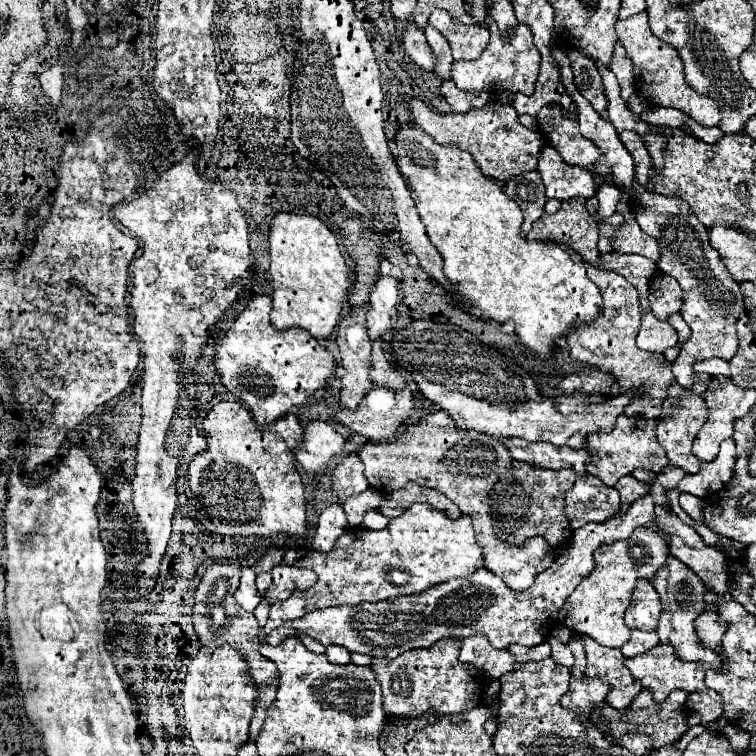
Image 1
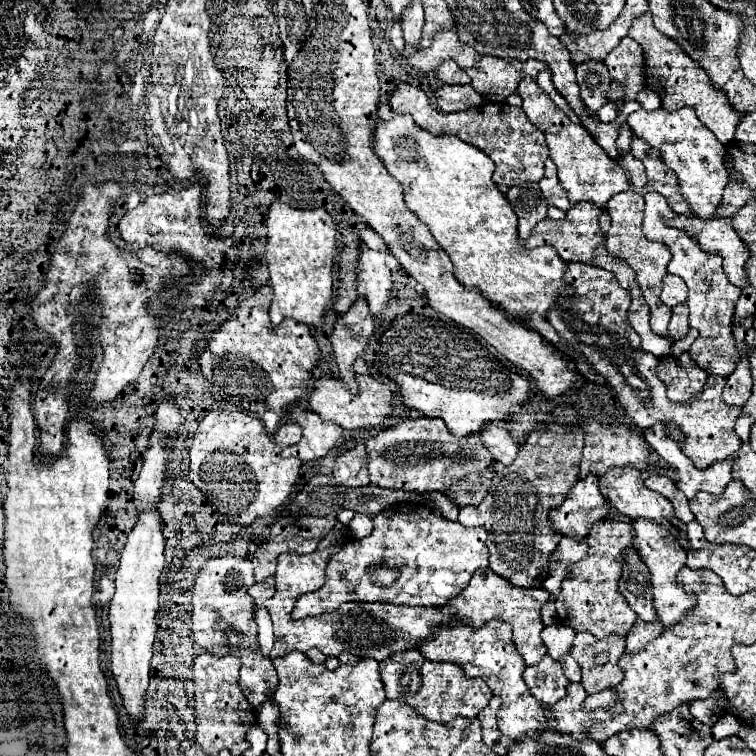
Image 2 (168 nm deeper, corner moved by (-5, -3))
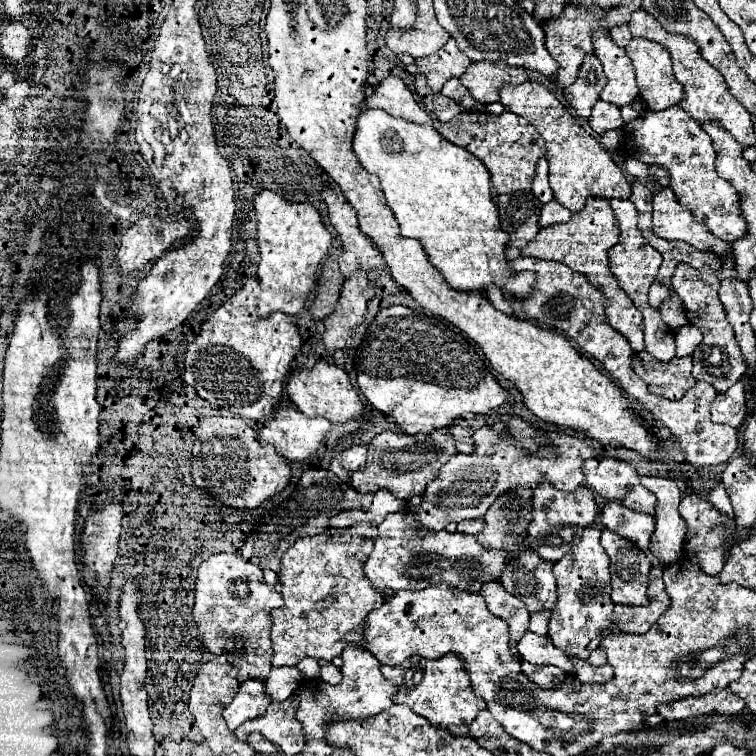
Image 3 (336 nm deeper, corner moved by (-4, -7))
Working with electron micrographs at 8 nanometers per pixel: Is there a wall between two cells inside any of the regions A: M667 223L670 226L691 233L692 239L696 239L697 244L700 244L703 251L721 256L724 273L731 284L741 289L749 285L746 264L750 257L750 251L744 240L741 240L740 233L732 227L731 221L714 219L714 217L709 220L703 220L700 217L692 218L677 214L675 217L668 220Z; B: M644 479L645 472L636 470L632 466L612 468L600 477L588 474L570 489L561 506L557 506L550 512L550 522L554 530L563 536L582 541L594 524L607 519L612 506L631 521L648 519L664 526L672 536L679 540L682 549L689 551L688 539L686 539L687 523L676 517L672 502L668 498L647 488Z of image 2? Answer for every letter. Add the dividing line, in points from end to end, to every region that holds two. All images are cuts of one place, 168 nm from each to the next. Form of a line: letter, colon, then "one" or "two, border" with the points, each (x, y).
A: one
B: two, border (599, 477), (599, 491), (611, 505)

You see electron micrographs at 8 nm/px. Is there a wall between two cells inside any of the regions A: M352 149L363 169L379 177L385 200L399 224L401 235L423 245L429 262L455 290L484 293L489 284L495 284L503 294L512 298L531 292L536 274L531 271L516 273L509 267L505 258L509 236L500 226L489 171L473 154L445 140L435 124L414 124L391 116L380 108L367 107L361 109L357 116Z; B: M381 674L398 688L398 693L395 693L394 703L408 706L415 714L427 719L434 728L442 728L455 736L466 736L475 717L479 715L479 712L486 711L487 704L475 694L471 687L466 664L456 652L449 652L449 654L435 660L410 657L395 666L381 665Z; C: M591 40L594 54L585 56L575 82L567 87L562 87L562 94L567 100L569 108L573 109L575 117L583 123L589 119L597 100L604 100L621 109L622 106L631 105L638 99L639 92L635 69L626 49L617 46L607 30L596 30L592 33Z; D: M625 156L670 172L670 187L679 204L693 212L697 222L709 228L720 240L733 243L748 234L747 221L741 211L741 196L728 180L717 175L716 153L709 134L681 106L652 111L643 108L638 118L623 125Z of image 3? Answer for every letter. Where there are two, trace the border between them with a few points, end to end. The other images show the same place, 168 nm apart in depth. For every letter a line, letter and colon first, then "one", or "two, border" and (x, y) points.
A: one
B: one
C: two, border (593, 55), (602, 66), (606, 78), (606, 83), (598, 95), (600, 99)
D: one

